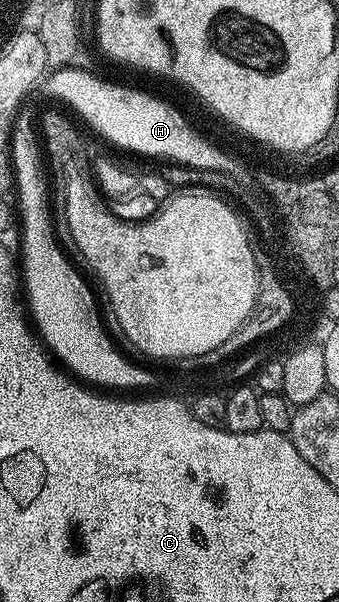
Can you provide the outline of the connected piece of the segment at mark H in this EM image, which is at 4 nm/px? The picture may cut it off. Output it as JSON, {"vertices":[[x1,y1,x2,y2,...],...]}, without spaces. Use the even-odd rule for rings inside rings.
{"vertices":[[66,66,50,71,44,84,55,99,70,104,95,131,119,148,131,150,142,157,148,152,163,152,195,166,225,168,229,164,221,152,195,138,195,134,171,108,147,96,135,94,129,84,115,84,95,75,96,73,85,71,81,66]]}

